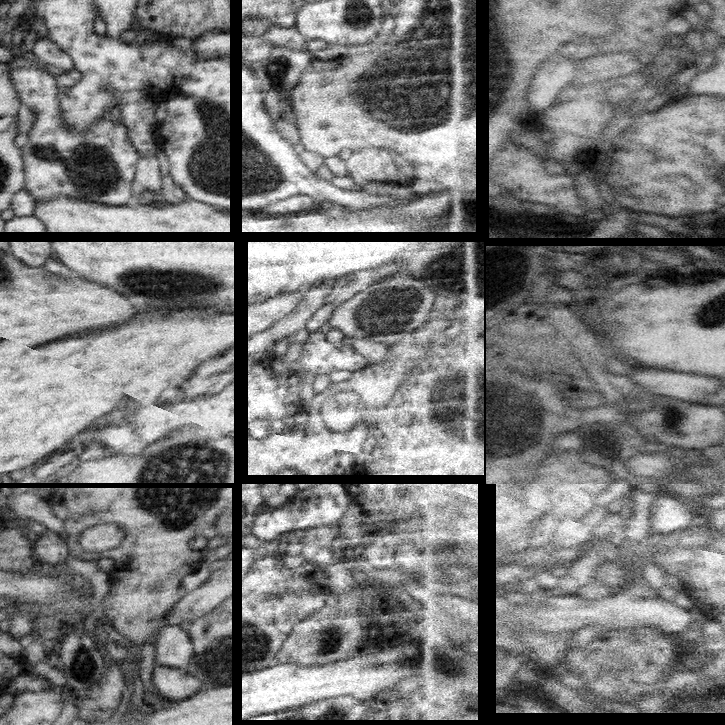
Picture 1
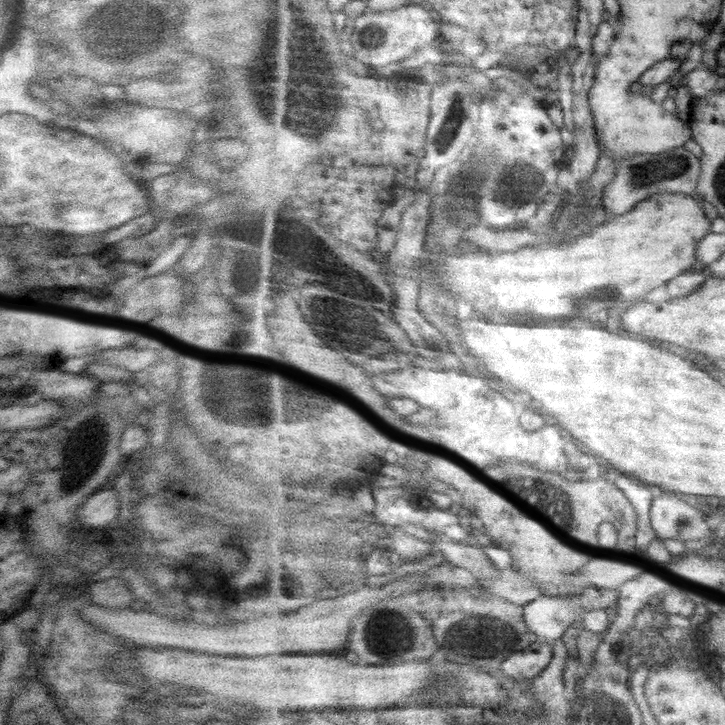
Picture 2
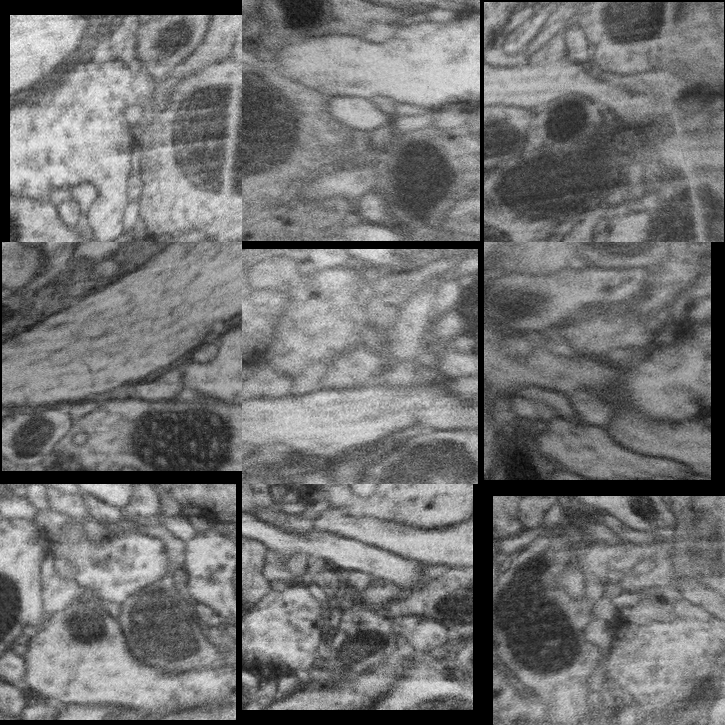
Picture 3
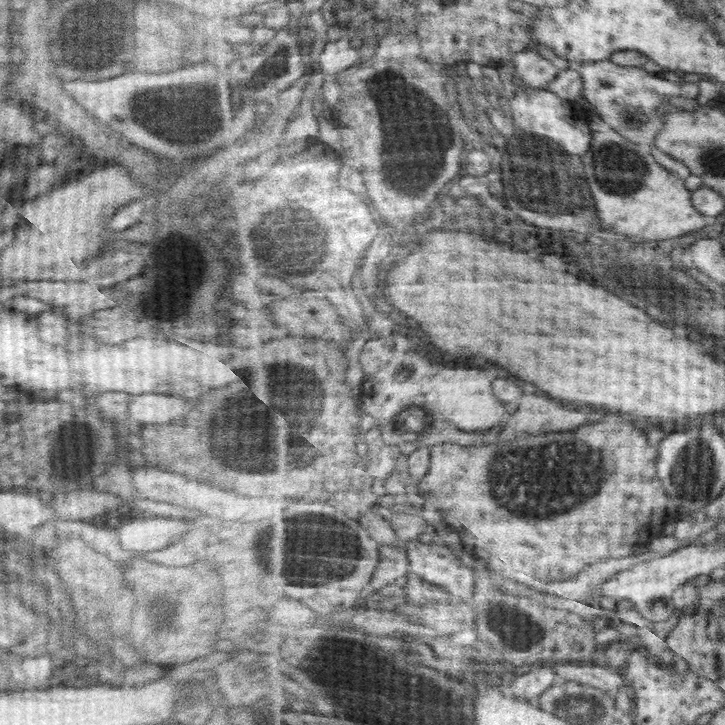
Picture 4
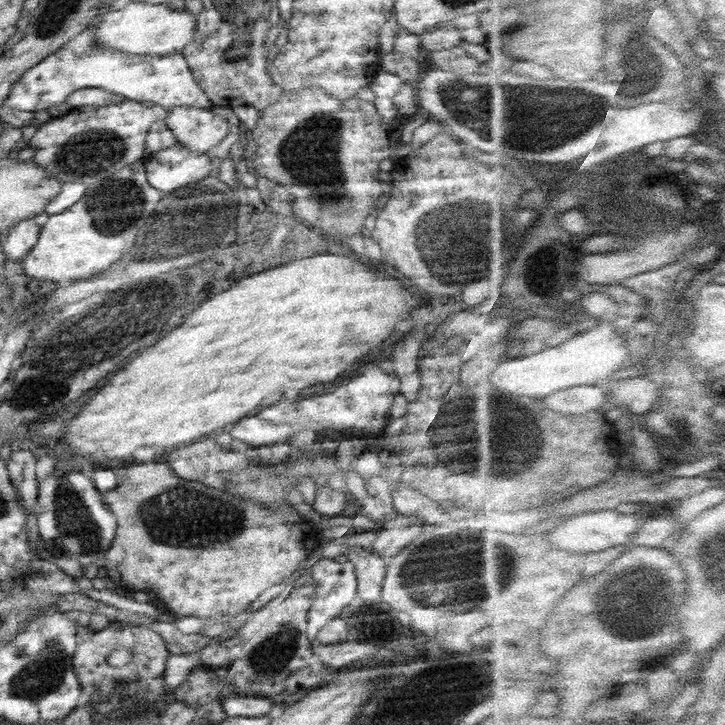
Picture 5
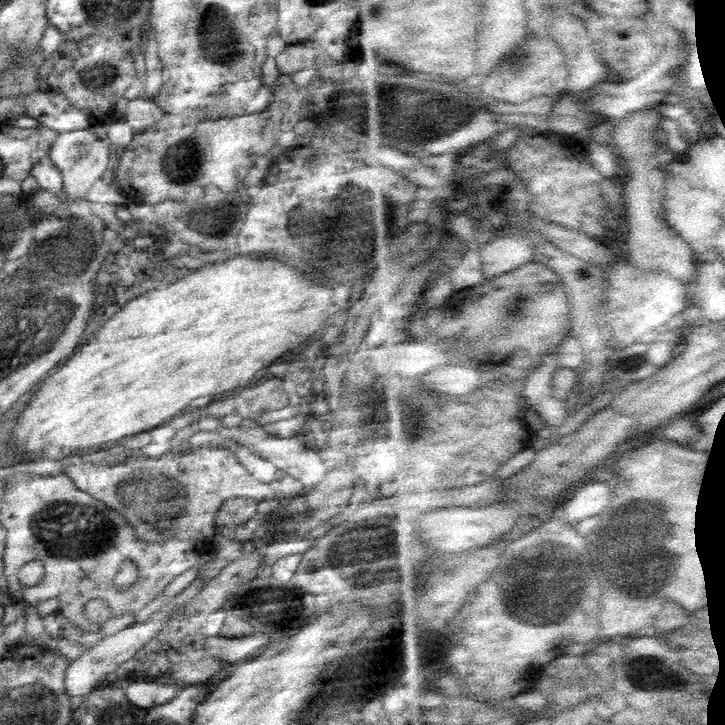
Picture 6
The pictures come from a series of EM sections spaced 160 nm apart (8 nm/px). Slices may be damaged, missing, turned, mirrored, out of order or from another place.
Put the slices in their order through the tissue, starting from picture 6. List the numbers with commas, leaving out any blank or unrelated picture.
6, 5, 4, 3, 2, 1

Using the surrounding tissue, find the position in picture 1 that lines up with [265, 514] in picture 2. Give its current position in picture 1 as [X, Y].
[440, 522]

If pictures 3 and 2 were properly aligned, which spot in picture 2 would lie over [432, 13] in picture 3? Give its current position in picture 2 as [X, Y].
[85, 289]

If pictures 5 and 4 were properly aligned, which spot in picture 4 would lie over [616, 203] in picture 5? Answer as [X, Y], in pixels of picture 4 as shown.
[98, 194]

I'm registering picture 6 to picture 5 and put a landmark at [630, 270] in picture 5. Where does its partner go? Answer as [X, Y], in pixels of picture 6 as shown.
[539, 249]

